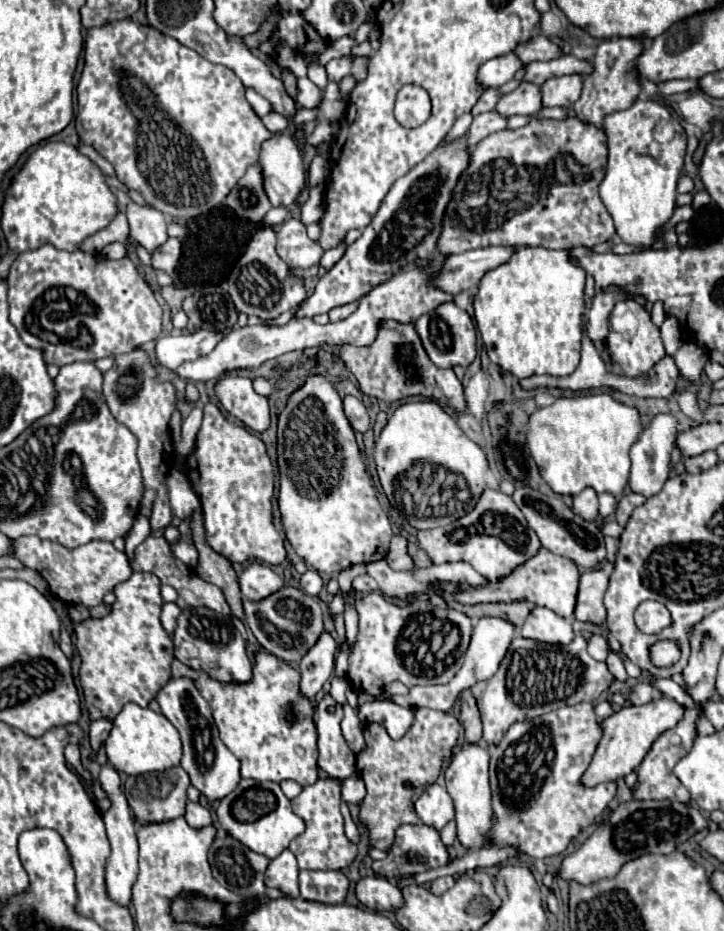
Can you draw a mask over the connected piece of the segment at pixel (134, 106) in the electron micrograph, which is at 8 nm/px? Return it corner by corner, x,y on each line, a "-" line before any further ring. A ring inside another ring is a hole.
114,20
90,28
84,58
86,64
76,88
76,132
80,140
114,166
126,188
140,192
152,208
170,218
196,218
220,204
246,168
258,162
262,140
272,136
246,102
244,84
230,68
208,62
152,26
-
134,44
144,46
142,56
130,52

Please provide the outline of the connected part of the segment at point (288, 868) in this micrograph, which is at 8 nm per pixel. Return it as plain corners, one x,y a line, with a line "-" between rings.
284,850
280,856
270,860
266,870
266,886
284,892
290,898
298,898
298,864
296,856
290,850

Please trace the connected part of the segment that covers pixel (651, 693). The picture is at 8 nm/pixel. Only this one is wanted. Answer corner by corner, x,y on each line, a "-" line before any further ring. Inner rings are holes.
644,682
634,684
630,688
630,692
628,692
630,704
648,704
648,702
658,700
658,698
662,698
662,692
656,690
656,688
652,688
652,686
648,686
648,684
644,684

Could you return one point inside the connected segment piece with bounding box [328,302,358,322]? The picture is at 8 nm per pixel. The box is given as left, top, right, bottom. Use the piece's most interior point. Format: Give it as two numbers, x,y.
341,312

